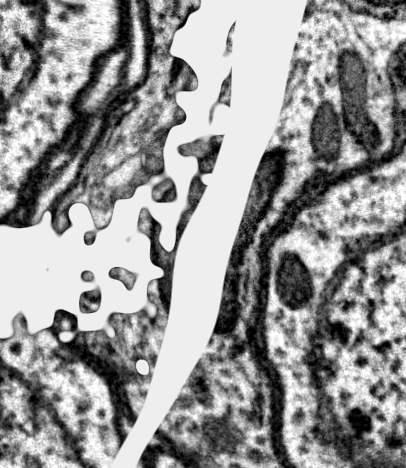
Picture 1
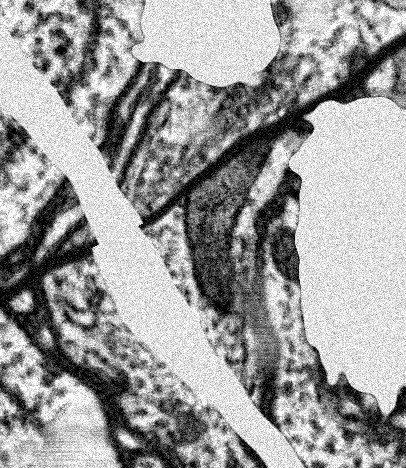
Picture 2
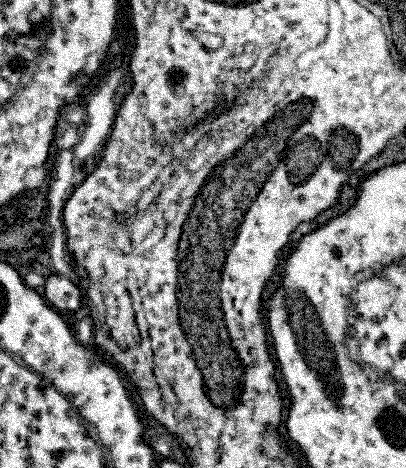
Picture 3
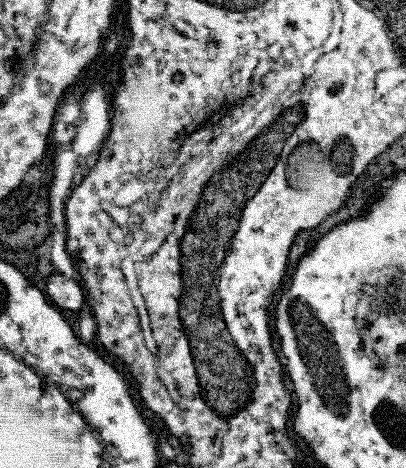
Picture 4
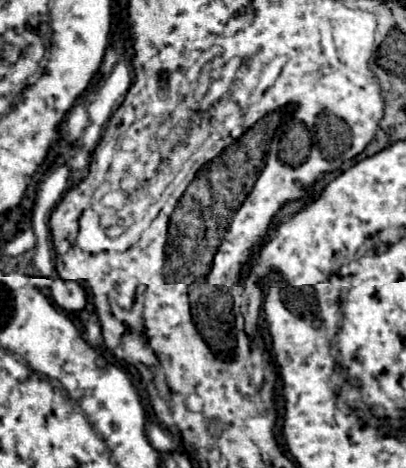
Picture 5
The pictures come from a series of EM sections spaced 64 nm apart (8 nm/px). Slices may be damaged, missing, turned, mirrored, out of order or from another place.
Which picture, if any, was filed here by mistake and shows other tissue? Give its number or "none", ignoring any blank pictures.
none

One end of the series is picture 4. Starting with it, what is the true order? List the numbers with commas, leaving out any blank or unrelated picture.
4, 3, 5, 2, 1

